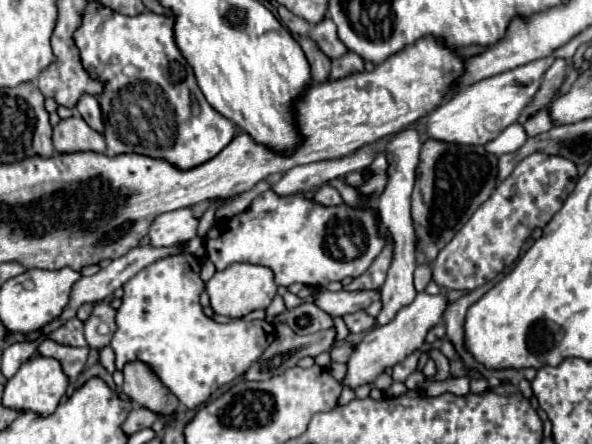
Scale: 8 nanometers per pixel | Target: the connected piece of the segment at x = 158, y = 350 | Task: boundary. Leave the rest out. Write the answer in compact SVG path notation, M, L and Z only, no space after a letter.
M190 253L172 255L148 265L122 285L122 305L116 311L116 333L110 347L116 355L116 369L128 361L148 363L162 383L188 409L202 405L216 389L244 375L246 369L274 341L274 325L268 321L216 323L204 315L200 293L206 283L200 279L200 261Z

